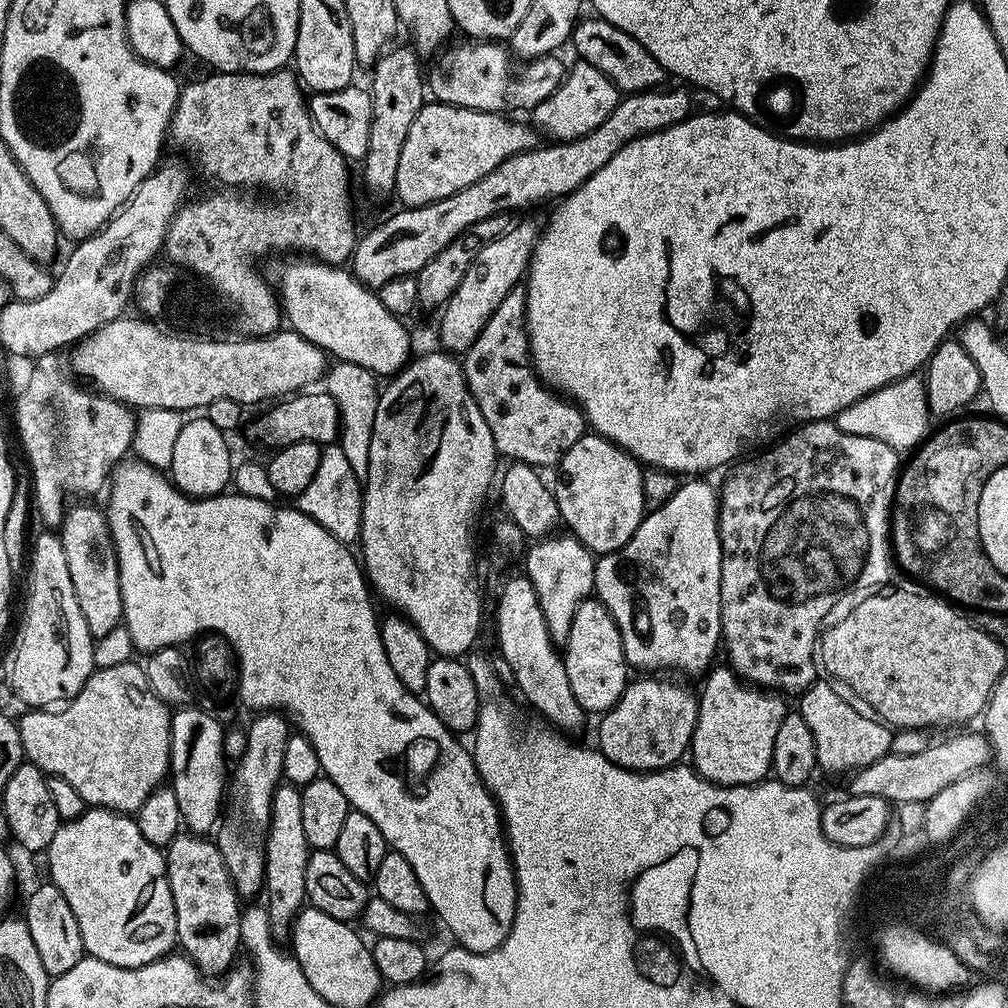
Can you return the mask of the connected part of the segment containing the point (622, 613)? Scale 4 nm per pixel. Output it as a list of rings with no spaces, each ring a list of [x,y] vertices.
[[[685,479],[670,502],[645,515],[624,548],[603,553],[596,562],[595,599],[610,610],[618,626],[624,659],[644,674],[685,672],[699,677],[713,667],[716,647],[719,649],[722,644],[720,583],[724,551],[720,545],[720,497],[717,489],[704,480],[707,479]]]

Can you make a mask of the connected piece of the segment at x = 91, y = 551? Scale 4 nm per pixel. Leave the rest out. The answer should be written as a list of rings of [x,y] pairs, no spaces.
[[[80,504],[77,508],[69,507],[64,514],[64,523],[58,529],[58,535],[62,542],[62,550],[66,554],[66,570],[70,570],[70,582],[74,582],[74,595],[78,598],[78,607],[82,610],[82,618],[86,618],[86,630],[90,630],[93,641],[106,638],[106,634],[110,634],[110,630],[121,627],[124,619],[124,611],[122,610],[122,590],[118,582],[118,558],[116,557],[116,547],[112,541],[112,535],[108,533],[108,517],[103,511],[100,512],[96,508],[91,508],[88,504]]]

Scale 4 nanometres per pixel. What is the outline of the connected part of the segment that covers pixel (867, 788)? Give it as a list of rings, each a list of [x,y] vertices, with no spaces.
[[[983,731],[964,732],[961,736],[952,736],[941,744],[929,743],[914,754],[894,753],[870,762],[865,768],[858,768],[851,773],[846,789],[849,796],[870,795],[884,799],[889,805],[917,804],[923,806],[934,798],[946,786],[958,782],[958,778],[966,778],[972,772],[979,772],[985,767],[987,760],[993,759],[994,753],[987,735]]]

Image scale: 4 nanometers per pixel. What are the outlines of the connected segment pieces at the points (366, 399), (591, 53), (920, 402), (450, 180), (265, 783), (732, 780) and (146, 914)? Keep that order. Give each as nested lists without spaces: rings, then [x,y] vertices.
[[[337,361],[326,372],[324,390],[331,394],[340,412],[340,434],[338,443],[348,459],[354,474],[362,482],[369,472],[370,438],[373,437],[374,417],[377,414],[380,386],[375,376],[357,363]]]
[[[584,18],[577,23],[570,41],[583,63],[594,66],[594,70],[602,70],[602,74],[606,74],[606,78],[610,78],[610,82],[614,82],[614,86],[622,94],[652,90],[663,85],[660,83],[666,80],[666,73],[654,54],[650,54],[650,50],[642,46],[642,42],[634,42],[634,38],[626,34],[626,30],[618,30],[618,26],[610,22],[599,18],[591,19]]]
[[[913,374],[896,380],[893,384],[882,386],[868,396],[863,396],[849,408],[842,409],[834,418],[838,430],[846,430],[846,434],[862,434],[866,438],[878,438],[878,442],[886,442],[886,446],[895,448],[897,453],[915,449],[924,443],[929,435],[928,399],[924,389],[924,381]]]
[[[425,102],[418,110],[418,118],[414,118],[414,123],[410,126],[410,134],[406,134],[406,143],[402,146],[401,156],[398,157],[395,199],[400,199],[401,205],[410,208],[433,204],[442,198],[458,194],[458,190],[466,190],[466,186],[478,182],[478,178],[486,178],[486,174],[499,168],[506,158],[537,147],[538,132],[531,123],[519,124],[516,120],[508,121],[506,117],[507,115],[499,112],[479,112],[453,104]]]
[[[264,710],[249,728],[246,728],[244,753],[235,761],[236,769],[230,772],[230,804],[232,817],[224,829],[221,827],[218,847],[226,870],[241,898],[260,896],[264,886],[264,849],[262,837],[268,831],[270,802],[274,790],[282,782],[282,757],[286,754],[286,742],[290,735],[290,724],[279,712]]]
[[[713,667],[703,677],[704,693],[701,691],[698,696],[698,718],[690,745],[690,764],[699,776],[709,780],[711,784],[721,784],[723,788],[759,784],[771,773],[774,737],[778,734],[778,726],[782,726],[782,718],[790,708],[789,705],[784,705],[783,695],[753,686],[741,680],[731,667],[723,667]]]
[[[89,807],[78,818],[61,823],[47,852],[50,862],[48,876],[51,883],[62,890],[62,898],[70,902],[74,918],[78,918],[78,930],[87,955],[110,962],[110,966],[137,968],[160,960],[177,947],[174,898],[170,894],[164,852],[142,838],[142,830],[138,830],[131,815],[112,812],[109,808]]]

